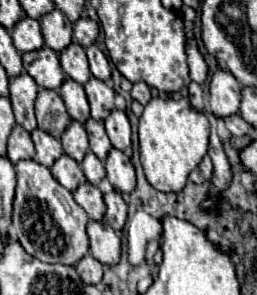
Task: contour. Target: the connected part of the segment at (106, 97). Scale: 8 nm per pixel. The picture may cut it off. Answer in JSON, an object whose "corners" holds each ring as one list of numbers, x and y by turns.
{"corners":[[91,78,85,84,85,92,91,104,91,118,97,122,103,122,111,110,115,108,115,92,105,82,97,82,97,78]]}

